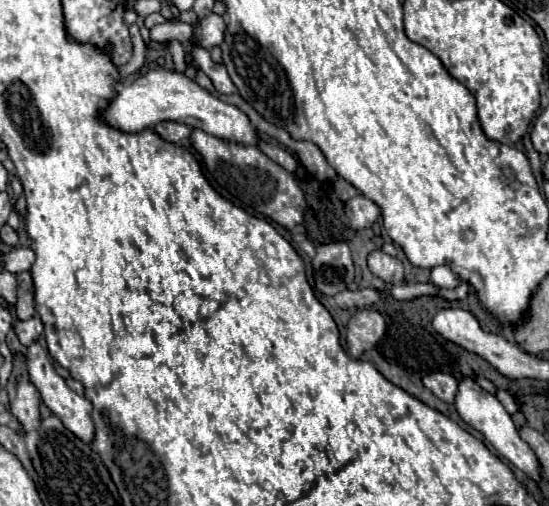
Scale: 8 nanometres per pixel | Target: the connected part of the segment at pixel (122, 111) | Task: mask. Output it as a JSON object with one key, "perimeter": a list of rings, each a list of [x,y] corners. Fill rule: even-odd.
{"perimeter":[[[153,69],[135,79],[131,85],[119,87],[117,95],[101,111],[99,119],[105,125],[119,129],[123,133],[141,133],[145,129],[155,127],[157,123],[175,121],[175,123],[185,123],[187,127],[203,129],[205,133],[241,145],[257,143],[257,131],[241,109],[219,101],[215,95],[199,87],[193,79],[185,77],[183,73],[175,73],[171,69]]]}

